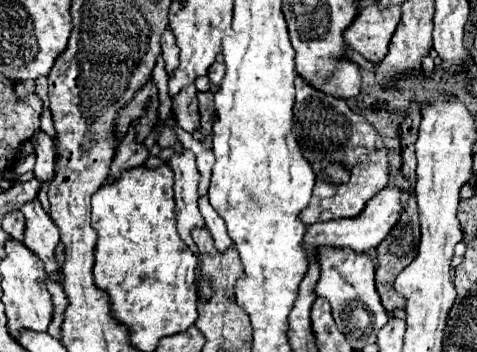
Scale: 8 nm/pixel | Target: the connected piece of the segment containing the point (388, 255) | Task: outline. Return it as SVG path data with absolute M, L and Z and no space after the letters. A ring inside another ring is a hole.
M410 192L410 200L408 206L404 208L400 222L394 226L394 230L388 234L388 238L384 242L380 242L378 246L378 268L376 268L376 288L378 294L382 298L382 304L388 312L394 310L404 310L404 300L402 296L394 294L394 278L410 264L410 260L416 258L416 248L420 242L420 226L418 226L418 206L416 206L416 198L414 192Z

